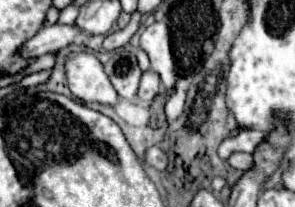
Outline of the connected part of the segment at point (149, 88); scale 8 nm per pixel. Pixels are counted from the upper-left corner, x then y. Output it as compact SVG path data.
M144 72L142 74L142 82L138 88L138 98L144 102L152 102L154 96L160 94L160 78L156 72Z

